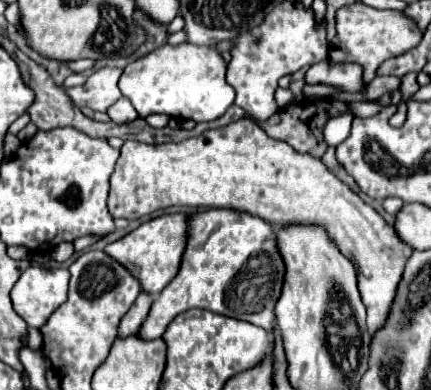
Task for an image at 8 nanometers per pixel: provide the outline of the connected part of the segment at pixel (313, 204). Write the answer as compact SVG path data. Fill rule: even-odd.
M240 119L220 129L204 131L200 137L186 139L182 143L162 143L162 145L146 145L138 141L126 141L120 149L120 159L116 163L116 171L110 177L110 213L114 217L140 219L150 215L152 211L166 207L194 207L194 209L240 209L252 215L262 217L274 227L288 225L320 225L326 229L336 247L354 263L358 273L358 291L362 303L366 305L366 325L370 337L376 335L378 329L386 325L390 315L390 303L394 303L394 291L398 291L398 283L402 281L402 271L406 259L410 259L412 251L398 237L396 229L384 221L370 205L366 205L346 183L342 183L336 175L332 175L322 161L312 155L300 155L288 143L270 139L258 125L248 119Z

